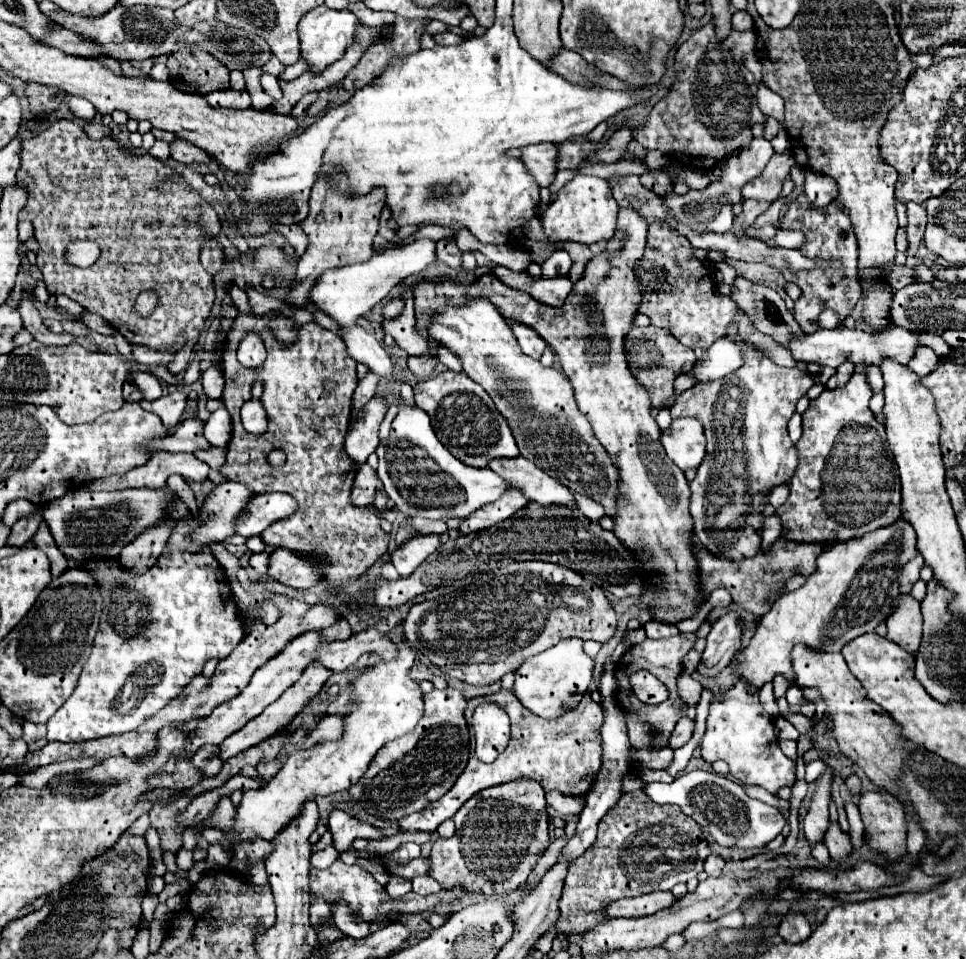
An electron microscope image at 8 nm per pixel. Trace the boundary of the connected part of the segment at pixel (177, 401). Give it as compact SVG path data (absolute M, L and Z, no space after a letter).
M173 391L173 393L161 395L155 401L143 399L141 407L155 413L161 419L161 423L165 425L165 429L173 429L181 421L181 415L185 409L185 399L187 399L187 395L183 391Z

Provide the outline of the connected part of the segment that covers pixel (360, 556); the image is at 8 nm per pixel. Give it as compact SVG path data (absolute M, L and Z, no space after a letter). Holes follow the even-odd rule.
M239 315L223 349L223 405L233 421L233 437L227 445L227 463L219 473L227 481L243 483L253 495L283 491L297 499L295 515L271 525L259 537L265 545L287 549L309 559L317 557L317 561L323 561L325 557L331 565L329 571L335 573L335 577L325 575L325 579L329 579L325 591L335 593L347 587L349 581L361 577L389 547L389 535L381 529L379 517L371 509L351 503L357 463L345 453L343 443L349 431L351 397L357 387L355 361L347 353L343 339L317 323L303 325L299 329L299 341L291 347L283 347L269 329L269 317L271 315L249 319L247 315ZM247 329L261 333L261 341L267 349L267 361L257 369L245 369L237 361L237 347ZM327 379L335 383L333 391L325 391L323 381ZM255 381L263 383L261 403L269 419L269 431L263 435L247 433L239 417L241 405L251 399ZM273 449L281 449L287 457L279 469L267 461Z

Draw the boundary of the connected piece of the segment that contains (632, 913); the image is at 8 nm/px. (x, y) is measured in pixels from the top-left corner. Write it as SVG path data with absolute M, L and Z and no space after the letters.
M655 891L639 897L619 899L607 909L607 917L647 917L671 907L677 899L669 891Z

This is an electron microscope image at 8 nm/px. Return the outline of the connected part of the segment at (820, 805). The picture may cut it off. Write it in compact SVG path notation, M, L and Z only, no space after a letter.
M825 771L817 777L815 783L817 783L817 787L815 787L809 811L803 819L803 831L805 831L809 845L823 843L825 831L829 827L829 801L831 801L833 775L829 771Z

